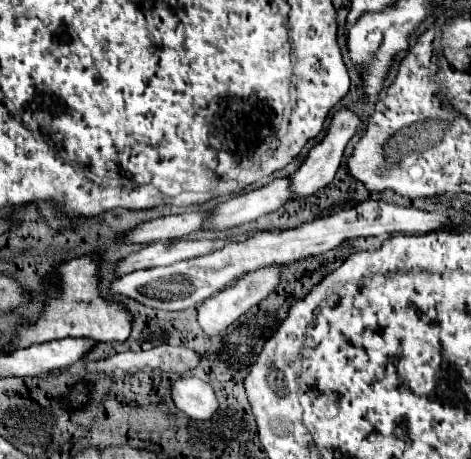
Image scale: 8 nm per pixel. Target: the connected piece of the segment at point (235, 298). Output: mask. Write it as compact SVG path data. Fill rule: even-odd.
M270 264L270 266L262 266L262 268L258 268L258 270L246 272L244 276L240 276L240 278L236 280L236 284L224 288L224 290L218 292L216 296L210 296L208 300L204 300L204 302L198 306L198 326L200 326L208 336L214 336L214 334L224 332L224 330L232 324L232 320L236 322L248 308L252 308L254 304L258 304L260 300L264 300L270 292L274 292L274 288L280 284L282 268L284 268L284 264Z

